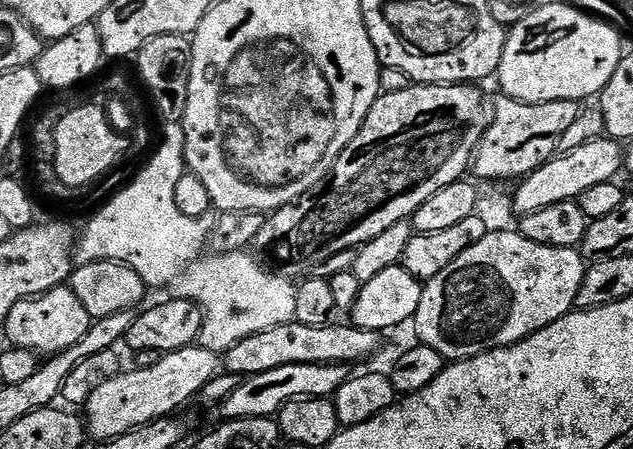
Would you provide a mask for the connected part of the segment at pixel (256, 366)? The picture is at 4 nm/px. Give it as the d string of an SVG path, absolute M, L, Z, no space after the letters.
M297 323L273 326L273 330L265 330L261 334L253 334L237 346L233 346L225 354L225 368L232 372L235 378L246 378L265 374L265 370L277 370L277 366L290 364L341 364L352 366L358 360L367 360L379 348L380 333L367 332L363 328L348 326L335 328L328 326L301 326Z

